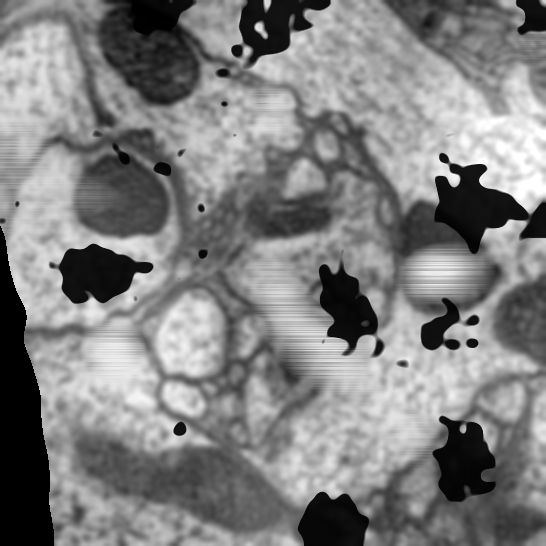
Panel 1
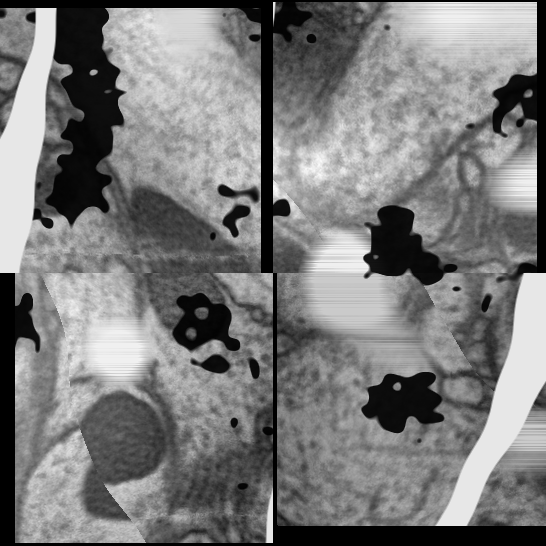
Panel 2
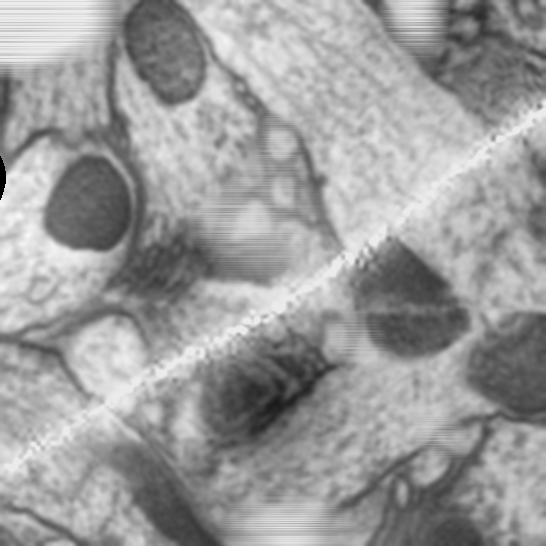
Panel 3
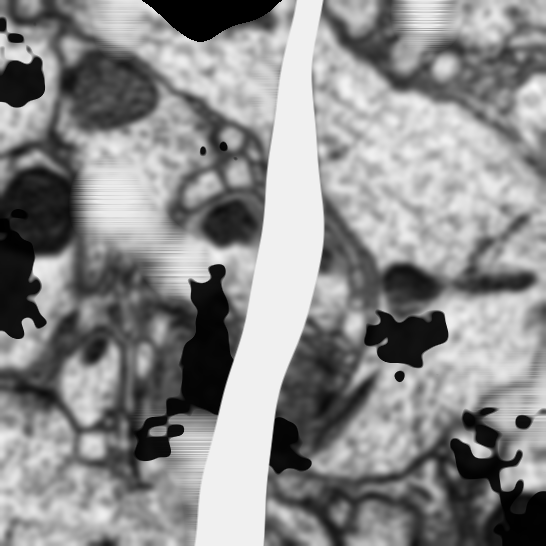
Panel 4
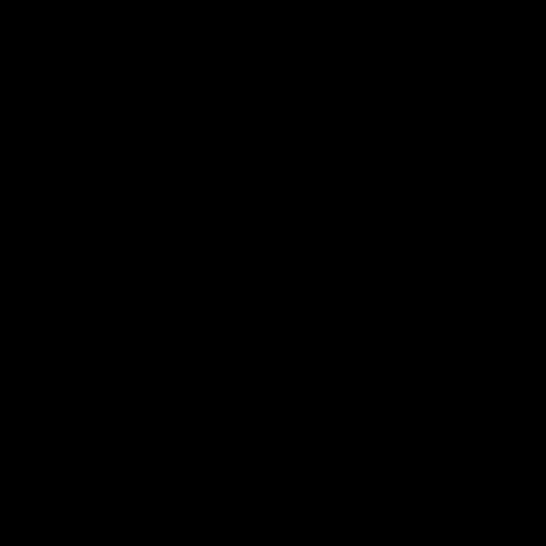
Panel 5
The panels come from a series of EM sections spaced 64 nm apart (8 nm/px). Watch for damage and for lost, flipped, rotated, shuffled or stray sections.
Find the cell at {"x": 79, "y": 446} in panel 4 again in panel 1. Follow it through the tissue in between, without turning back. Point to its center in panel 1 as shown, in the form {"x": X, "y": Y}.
{"x": 186, "y": 400}

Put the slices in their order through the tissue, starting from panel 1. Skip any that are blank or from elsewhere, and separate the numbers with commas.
1, 3, 2, 4

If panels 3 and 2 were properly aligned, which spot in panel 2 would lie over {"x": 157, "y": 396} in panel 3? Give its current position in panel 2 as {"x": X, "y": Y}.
{"x": 481, "y": 337}

